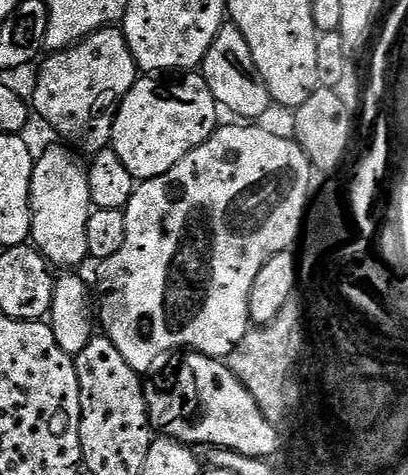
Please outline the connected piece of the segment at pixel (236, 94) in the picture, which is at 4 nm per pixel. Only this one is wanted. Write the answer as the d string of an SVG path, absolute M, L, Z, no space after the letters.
M225 23L219 28L209 51L203 56L201 76L205 79L209 91L213 91L215 102L226 112L228 109L229 112L236 113L239 116L236 118L259 119L255 117L265 116L267 108L272 108L273 102L269 95L269 87L265 87L261 75L257 71L257 63L253 63L253 55L249 55L249 43L245 43L245 35L241 35L241 31L236 25Z

